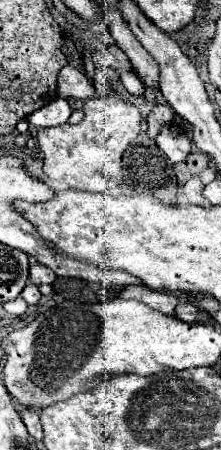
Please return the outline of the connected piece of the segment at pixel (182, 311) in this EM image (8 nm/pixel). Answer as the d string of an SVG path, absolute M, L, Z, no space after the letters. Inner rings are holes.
M180 302L180 304L176 306L176 318L178 318L178 320L194 322L194 320L196 320L196 314L198 314L198 308L192 306L190 302Z

